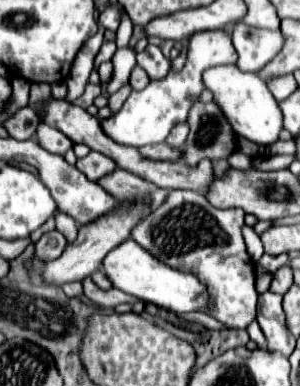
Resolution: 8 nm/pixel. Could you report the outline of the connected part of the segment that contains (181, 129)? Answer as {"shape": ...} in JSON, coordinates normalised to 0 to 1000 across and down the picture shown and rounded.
{"shape":[[[623,316],[590,321],[583,337],[570,337],[570,347],[563,347],[563,358],[557,358],[563,378],[590,378],[590,383],[603,383],[603,378],[617,373],[617,363],[623,363],[623,347],[630,347],[630,321],[623,321]]]}

